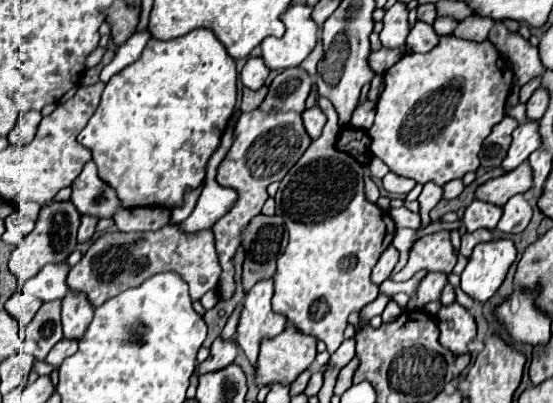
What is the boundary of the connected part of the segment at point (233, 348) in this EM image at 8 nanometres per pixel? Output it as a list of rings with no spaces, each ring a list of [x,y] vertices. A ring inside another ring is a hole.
[[[216,338],[214,344],[212,344],[212,352],[210,356],[198,366],[198,374],[206,374],[206,372],[212,372],[212,370],[220,370],[224,366],[228,366],[230,362],[234,362],[234,358],[238,356],[238,344],[236,344],[236,338],[230,338],[230,340],[222,340],[222,338]]]

